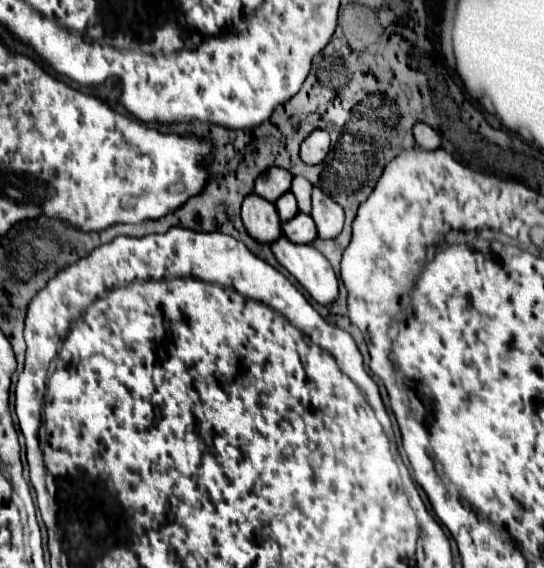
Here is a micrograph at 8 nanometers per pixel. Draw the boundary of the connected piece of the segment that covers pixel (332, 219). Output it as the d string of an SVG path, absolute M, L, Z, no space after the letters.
M313 188L311 218L317 224L319 238L335 238L343 228L343 210L323 190Z

